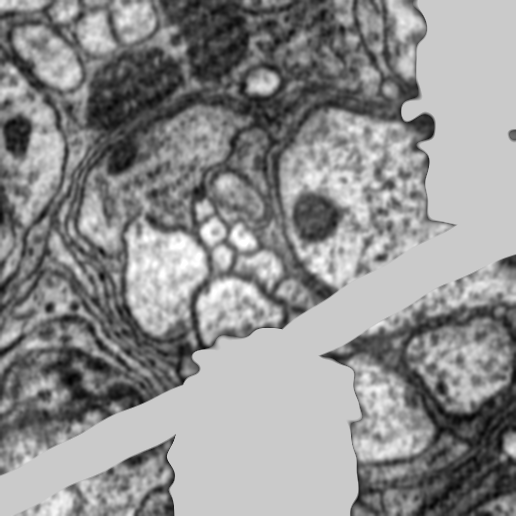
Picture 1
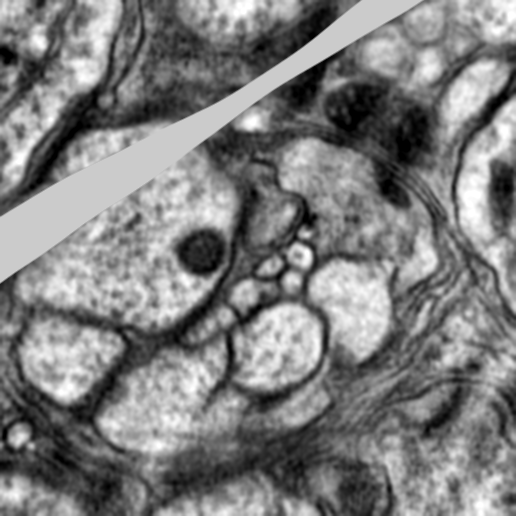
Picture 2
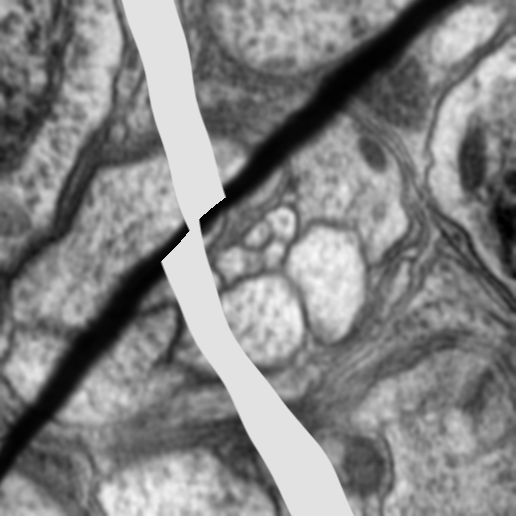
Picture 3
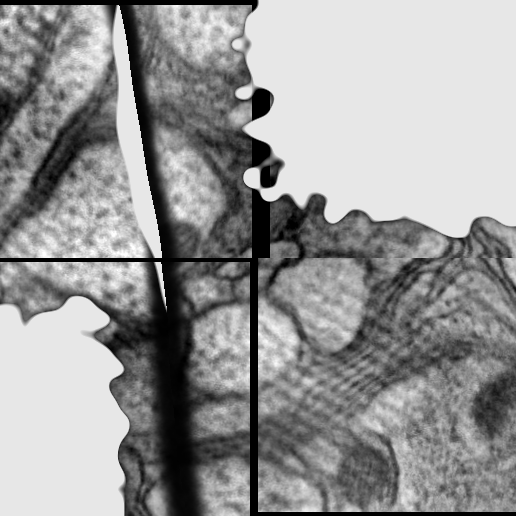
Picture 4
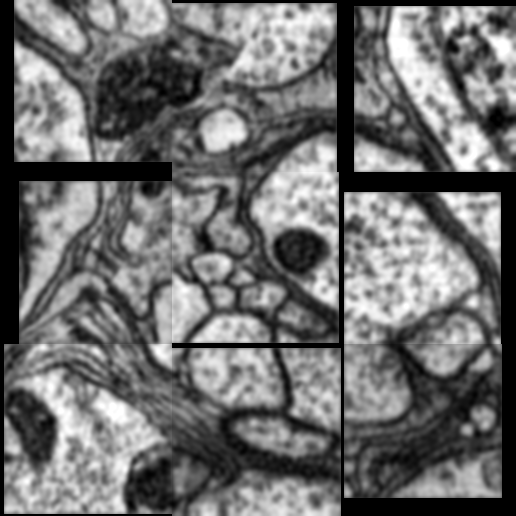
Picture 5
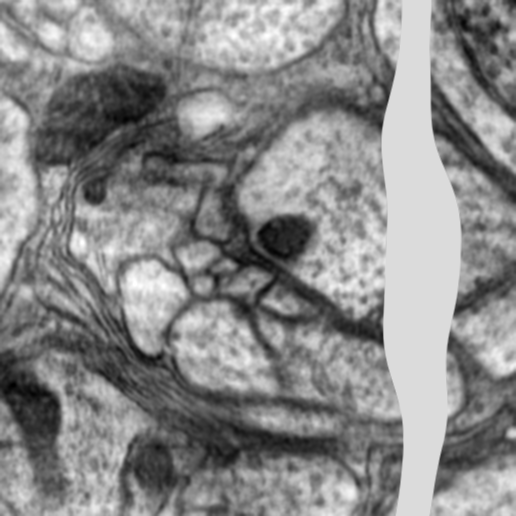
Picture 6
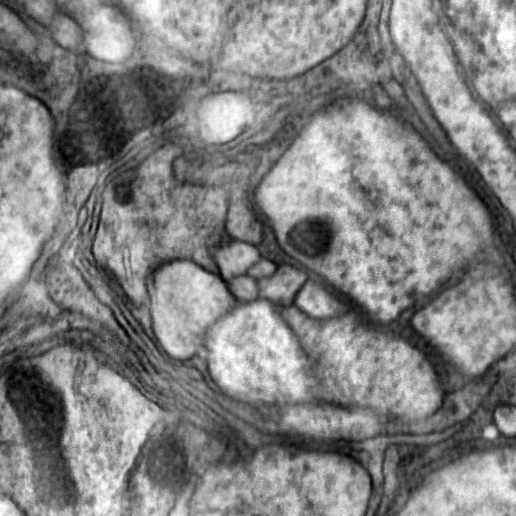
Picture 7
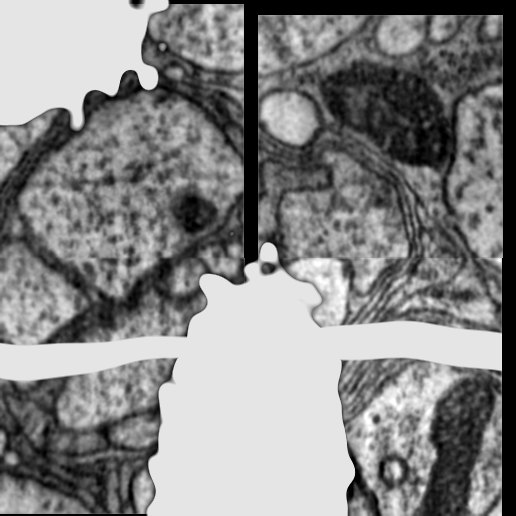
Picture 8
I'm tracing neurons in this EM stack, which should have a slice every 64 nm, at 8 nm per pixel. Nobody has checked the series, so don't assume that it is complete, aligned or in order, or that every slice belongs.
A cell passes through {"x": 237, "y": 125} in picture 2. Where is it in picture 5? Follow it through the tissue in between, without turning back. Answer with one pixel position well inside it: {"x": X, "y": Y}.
{"x": 223, "y": 130}

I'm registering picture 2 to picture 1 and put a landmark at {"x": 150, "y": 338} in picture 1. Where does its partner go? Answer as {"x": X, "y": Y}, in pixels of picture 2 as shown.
{"x": 370, "y": 361}

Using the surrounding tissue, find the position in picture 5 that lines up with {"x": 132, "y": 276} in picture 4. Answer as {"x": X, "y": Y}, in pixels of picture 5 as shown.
{"x": 365, "y": 309}

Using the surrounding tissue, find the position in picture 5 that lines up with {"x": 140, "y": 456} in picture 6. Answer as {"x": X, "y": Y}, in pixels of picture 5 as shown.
{"x": 145, "y": 469}

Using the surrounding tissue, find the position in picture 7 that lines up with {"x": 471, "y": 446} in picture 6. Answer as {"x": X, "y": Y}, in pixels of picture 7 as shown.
{"x": 451, "y": 446}

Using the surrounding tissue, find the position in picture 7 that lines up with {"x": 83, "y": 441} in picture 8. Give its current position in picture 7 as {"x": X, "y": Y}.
{"x": 418, "y": 421}

